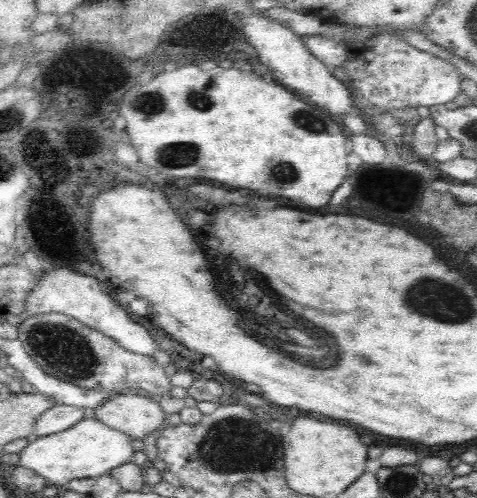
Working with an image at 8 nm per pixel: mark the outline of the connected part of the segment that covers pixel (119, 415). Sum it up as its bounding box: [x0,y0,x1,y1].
[91,392,167,440]

